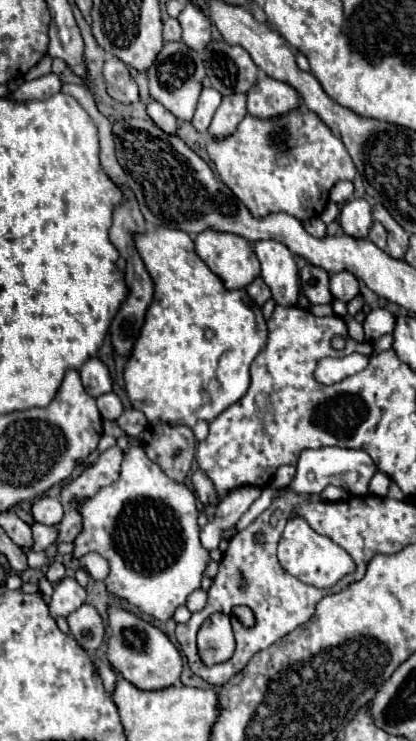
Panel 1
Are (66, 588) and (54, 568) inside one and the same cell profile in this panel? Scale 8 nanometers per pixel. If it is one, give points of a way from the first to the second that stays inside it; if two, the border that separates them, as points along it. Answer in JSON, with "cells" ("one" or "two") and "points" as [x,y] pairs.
{"cells":"two","points":[[54,584],[57,584],[59,581],[61,581],[61,579],[64,579],[68,574]]}

